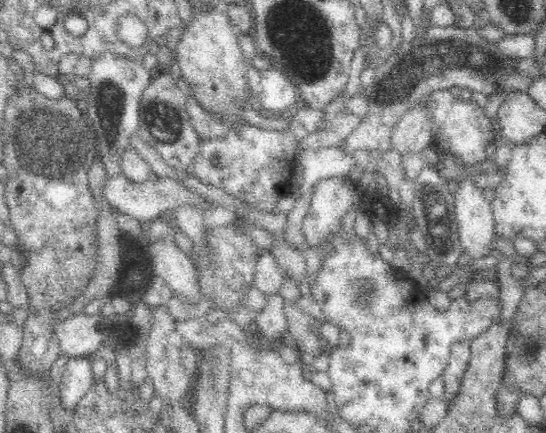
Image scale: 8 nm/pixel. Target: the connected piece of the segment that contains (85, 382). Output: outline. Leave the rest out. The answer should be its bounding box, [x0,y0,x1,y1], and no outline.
[60,357,94,410]

